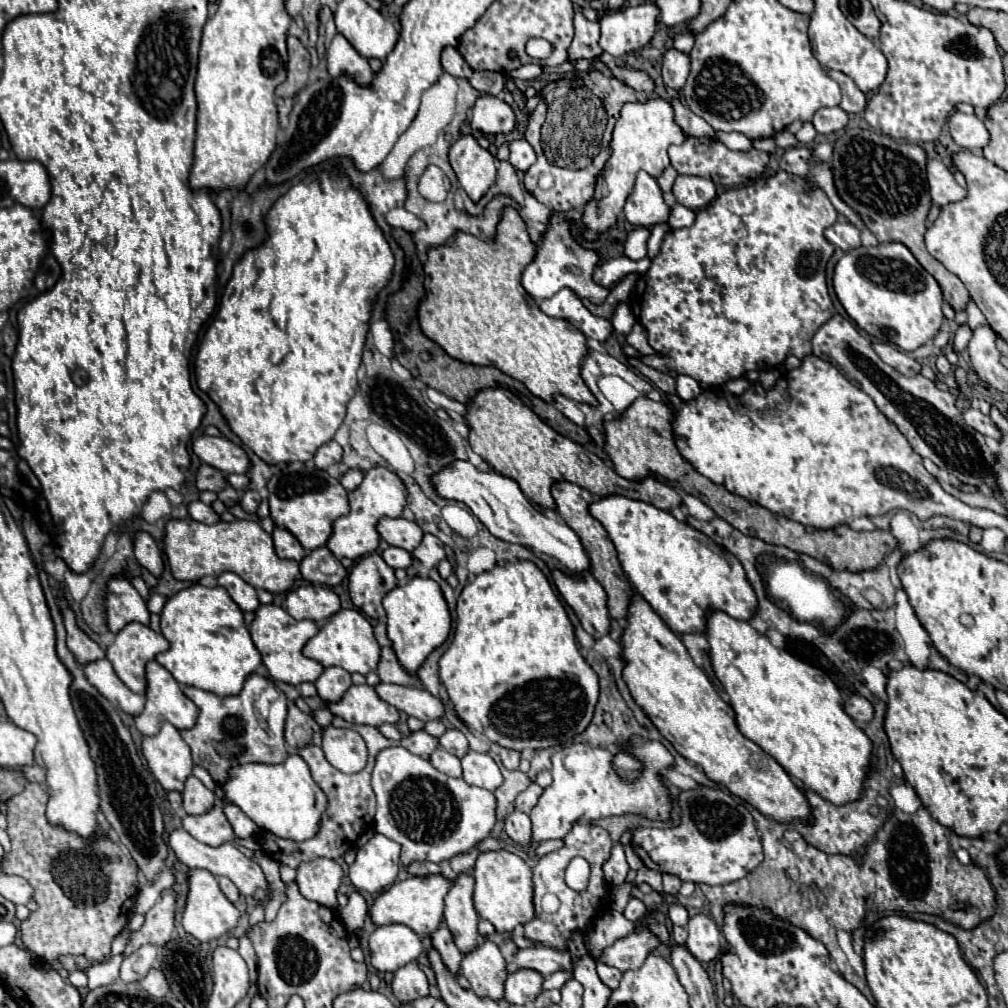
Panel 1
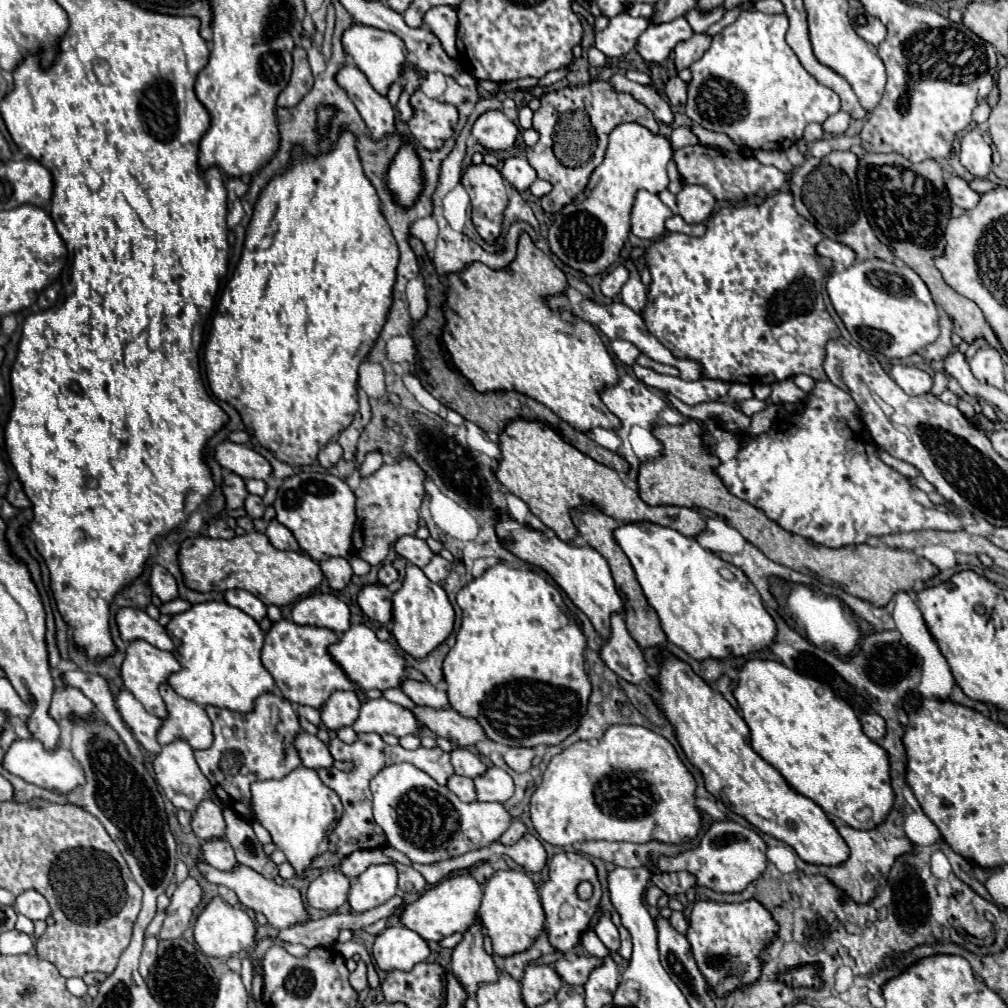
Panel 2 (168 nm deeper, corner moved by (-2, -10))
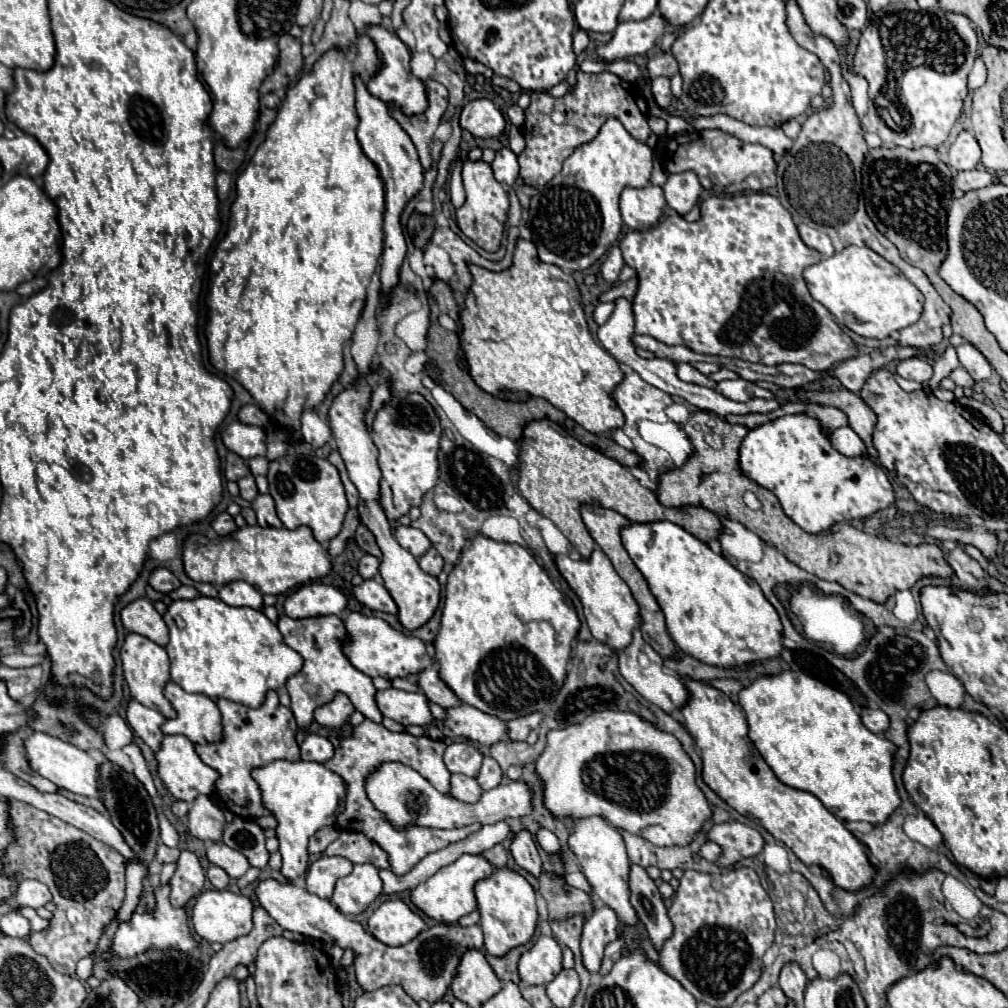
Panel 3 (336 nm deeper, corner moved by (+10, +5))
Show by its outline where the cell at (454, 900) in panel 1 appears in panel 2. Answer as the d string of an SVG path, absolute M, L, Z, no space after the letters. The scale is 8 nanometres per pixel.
M472 925L464 933L460 945L454 947L450 967L452 975L456 975L456 981L470 995L476 993L476 987L480 987L480 983L496 983L498 969L482 947L482 933L478 925Z

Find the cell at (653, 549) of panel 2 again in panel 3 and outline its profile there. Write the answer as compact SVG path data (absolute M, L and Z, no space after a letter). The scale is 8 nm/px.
M668 520L650 522L650 526L632 522L622 528L620 536L628 556L646 578L652 594L656 596L664 612L670 638L682 652L690 654L692 658L704 664L724 666L724 668L744 668L742 664L750 660L764 660L780 654L782 624L778 612L764 598L760 586L752 578L748 578L738 568L734 568L724 556L714 554L708 548L708 544L704 544L702 540L698 540L678 524L672 524Z

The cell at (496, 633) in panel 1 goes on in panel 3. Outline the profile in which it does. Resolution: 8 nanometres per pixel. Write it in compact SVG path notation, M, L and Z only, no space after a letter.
M476 536L448 576L440 632L434 640L434 660L440 666L440 678L460 702L496 716L502 722L510 722L532 712L544 712L560 692L566 682L572 640L578 628L580 620L576 610L564 602L560 590L540 568L530 550L518 544Z

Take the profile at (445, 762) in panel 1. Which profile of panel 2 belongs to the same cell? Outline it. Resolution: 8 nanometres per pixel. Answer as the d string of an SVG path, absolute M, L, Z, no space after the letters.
M452 775L450 781L448 781L448 789L460 801L466 801L466 803L474 803L476 801L476 787L474 787L474 781L472 779L464 779L460 775Z

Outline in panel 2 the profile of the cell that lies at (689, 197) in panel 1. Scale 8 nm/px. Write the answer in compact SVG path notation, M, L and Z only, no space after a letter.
M684 185L682 191L676 195L676 199L678 199L678 215L690 225L704 223L716 207L716 199L702 185Z

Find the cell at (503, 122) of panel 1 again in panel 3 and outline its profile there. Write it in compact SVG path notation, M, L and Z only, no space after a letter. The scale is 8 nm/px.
M480 98L468 102L460 112L460 126L476 138L494 138L502 134L506 122L492 100Z

